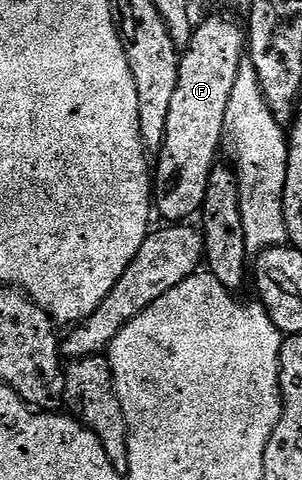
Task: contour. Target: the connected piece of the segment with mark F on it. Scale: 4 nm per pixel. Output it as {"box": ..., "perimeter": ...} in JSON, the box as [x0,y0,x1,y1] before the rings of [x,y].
{"box":[154,17,246,223],"perimeter":[[[208,17],[192,31],[192,41],[183,50],[178,71],[178,87],[174,87],[174,99],[170,102],[170,116],[166,121],[164,143],[158,150],[160,162],[154,165],[154,209],[168,223],[184,223],[201,212],[206,199],[206,187],[210,183],[212,168],[218,163],[220,140],[226,137],[226,107],[230,103],[230,91],[234,91],[234,79],[246,61],[246,29],[228,17]]]}

